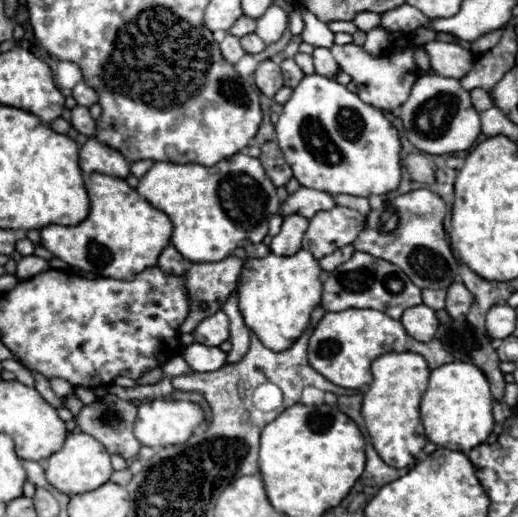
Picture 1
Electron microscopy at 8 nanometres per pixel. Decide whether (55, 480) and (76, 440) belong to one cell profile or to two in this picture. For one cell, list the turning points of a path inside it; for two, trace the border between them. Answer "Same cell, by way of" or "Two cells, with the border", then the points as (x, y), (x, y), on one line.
Same cell, by way of (73, 461)

